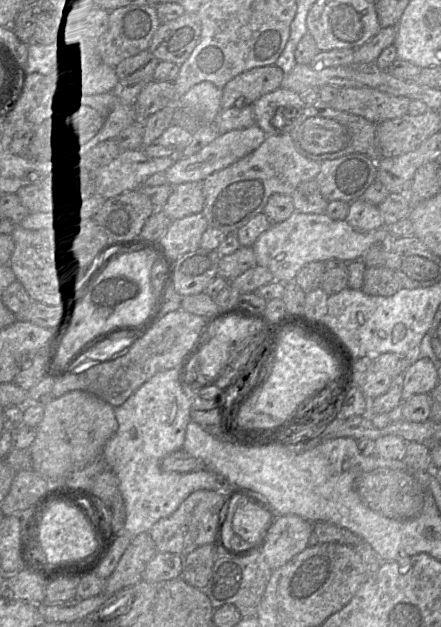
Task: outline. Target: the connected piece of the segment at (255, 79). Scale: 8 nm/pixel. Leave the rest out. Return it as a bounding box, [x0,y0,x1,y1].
[221,65,284,109]

